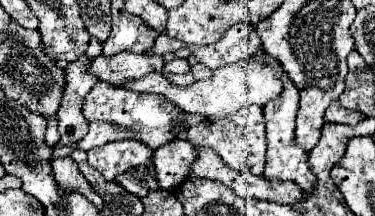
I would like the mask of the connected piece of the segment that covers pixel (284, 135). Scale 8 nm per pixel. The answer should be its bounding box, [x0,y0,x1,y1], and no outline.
[252,50,314,190]

